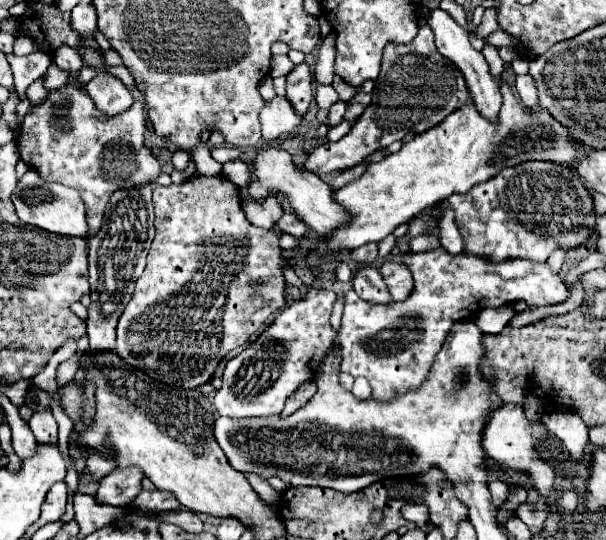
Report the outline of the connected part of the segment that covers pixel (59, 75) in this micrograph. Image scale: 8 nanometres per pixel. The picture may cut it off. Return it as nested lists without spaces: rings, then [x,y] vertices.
[[[51,63],[49,69],[47,69],[45,75],[43,75],[43,85],[45,85],[47,91],[51,91],[51,89],[59,89],[59,87],[63,87],[63,85],[67,83],[65,79],[67,79],[67,73],[61,71],[59,67],[55,67],[55,63]]]

